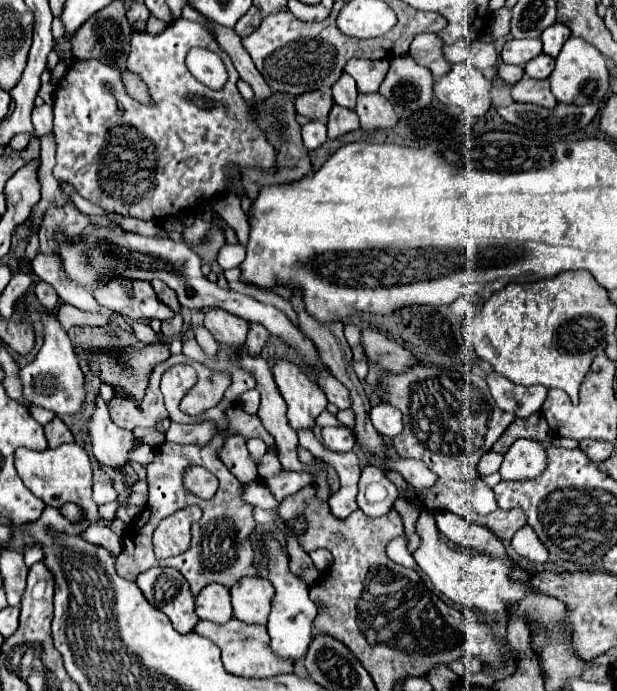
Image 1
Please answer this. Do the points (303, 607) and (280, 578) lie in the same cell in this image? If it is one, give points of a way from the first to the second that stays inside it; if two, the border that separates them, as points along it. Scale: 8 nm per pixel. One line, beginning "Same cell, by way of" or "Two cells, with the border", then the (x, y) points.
Same cell, by way of (289, 595)

